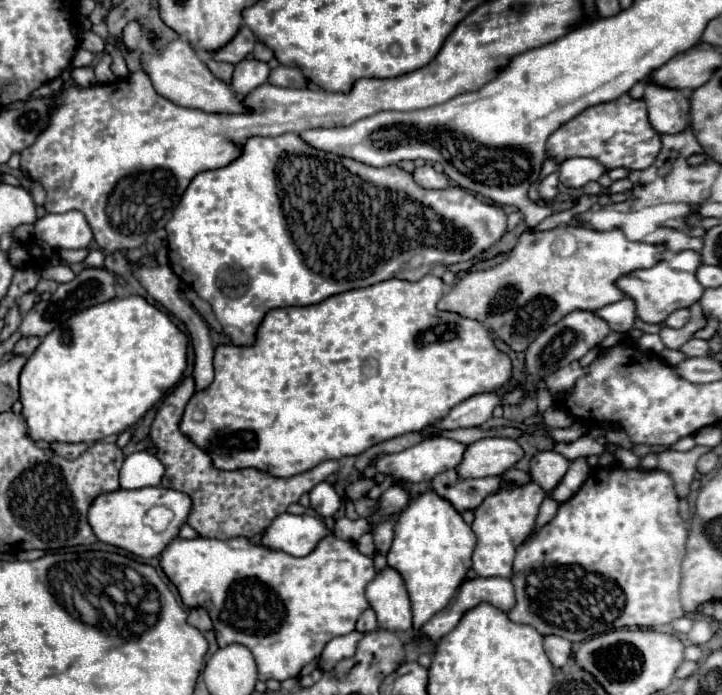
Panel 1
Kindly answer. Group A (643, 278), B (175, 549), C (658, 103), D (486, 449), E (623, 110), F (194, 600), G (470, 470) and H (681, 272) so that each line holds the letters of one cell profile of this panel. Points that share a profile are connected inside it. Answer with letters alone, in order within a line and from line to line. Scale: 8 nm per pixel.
A H
B F
C
D G
E

